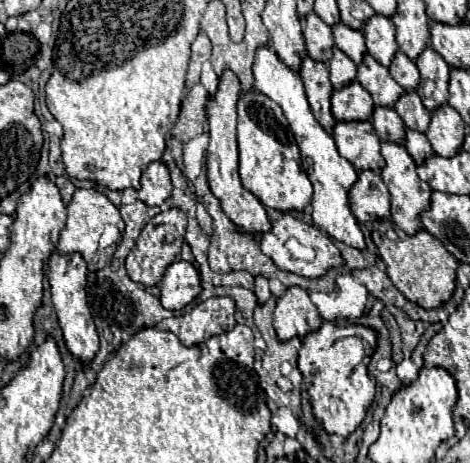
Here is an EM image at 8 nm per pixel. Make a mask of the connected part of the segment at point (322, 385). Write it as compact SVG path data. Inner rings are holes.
M323 320L319 330L311 332L303 338L303 346L299 350L299 360L297 360L299 370L303 374L303 382L309 386L313 414L317 420L321 420L323 428L329 434L347 438L363 422L363 418L375 398L375 384L369 378L369 362L371 362L371 356L375 350L377 350L377 332L369 326L359 326L359 324L339 326L335 322Z

